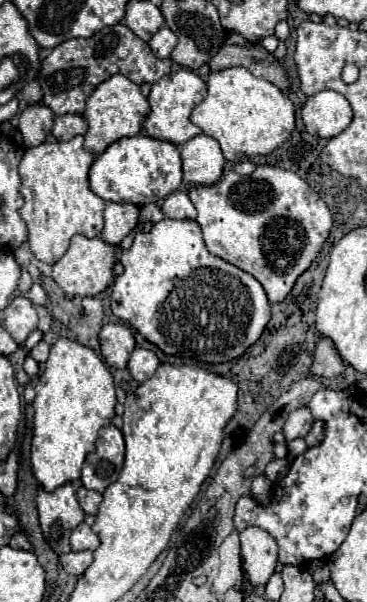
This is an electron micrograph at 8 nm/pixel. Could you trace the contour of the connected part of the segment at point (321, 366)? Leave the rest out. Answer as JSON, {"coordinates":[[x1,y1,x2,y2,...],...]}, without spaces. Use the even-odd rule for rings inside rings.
{"coordinates":[[320,339,314,351,314,361,310,367,310,375,314,377,336,377,346,369,346,365,342,363,342,359,338,357,338,353,334,353,332,341]]}

